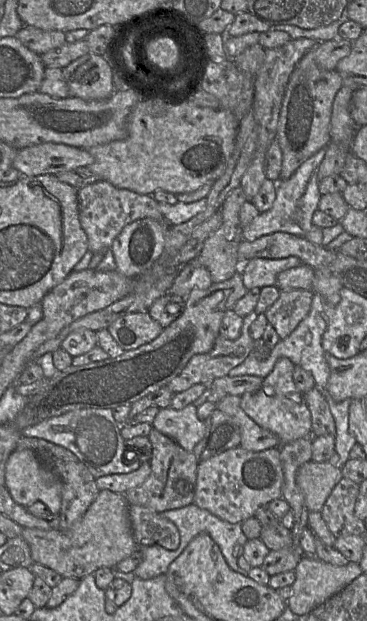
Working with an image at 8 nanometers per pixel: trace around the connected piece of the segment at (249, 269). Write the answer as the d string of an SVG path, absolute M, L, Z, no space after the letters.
M295 256L281 259L253 258L241 264L240 272L244 286L249 290L275 286L280 272L301 264L302 261Z

